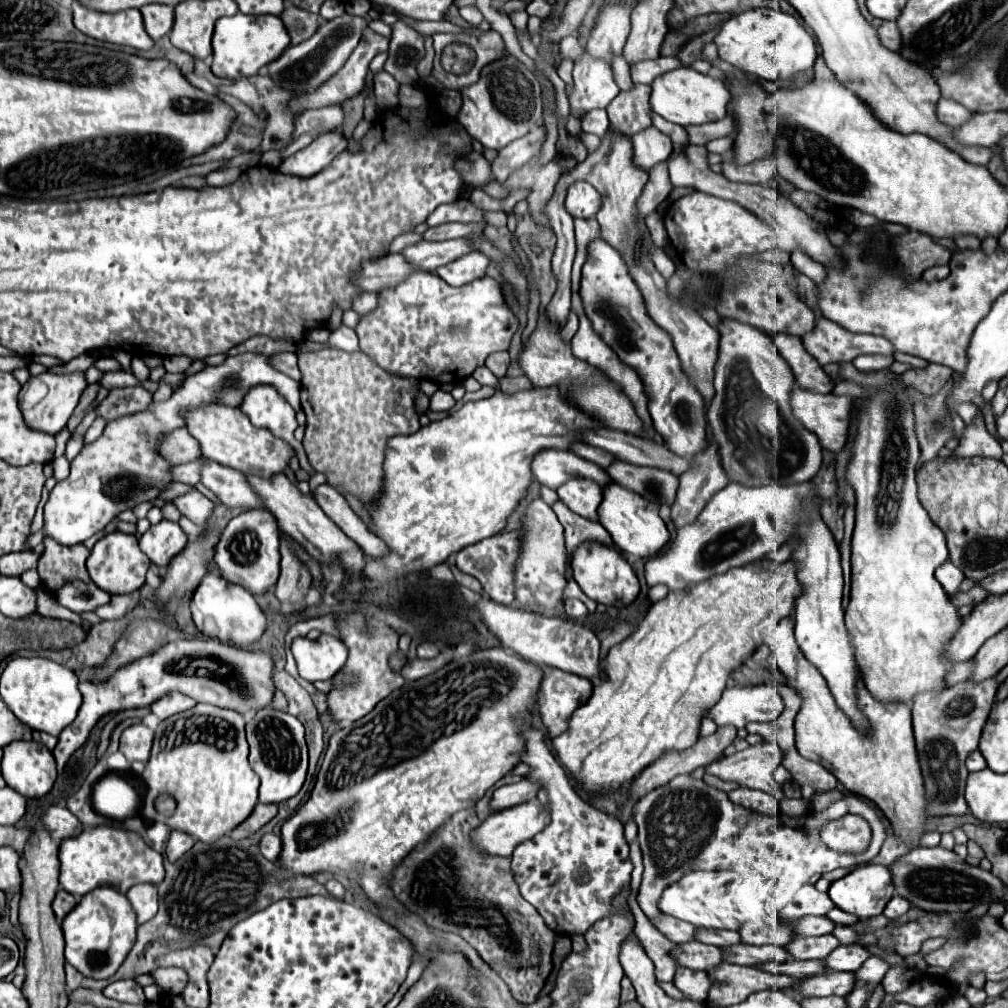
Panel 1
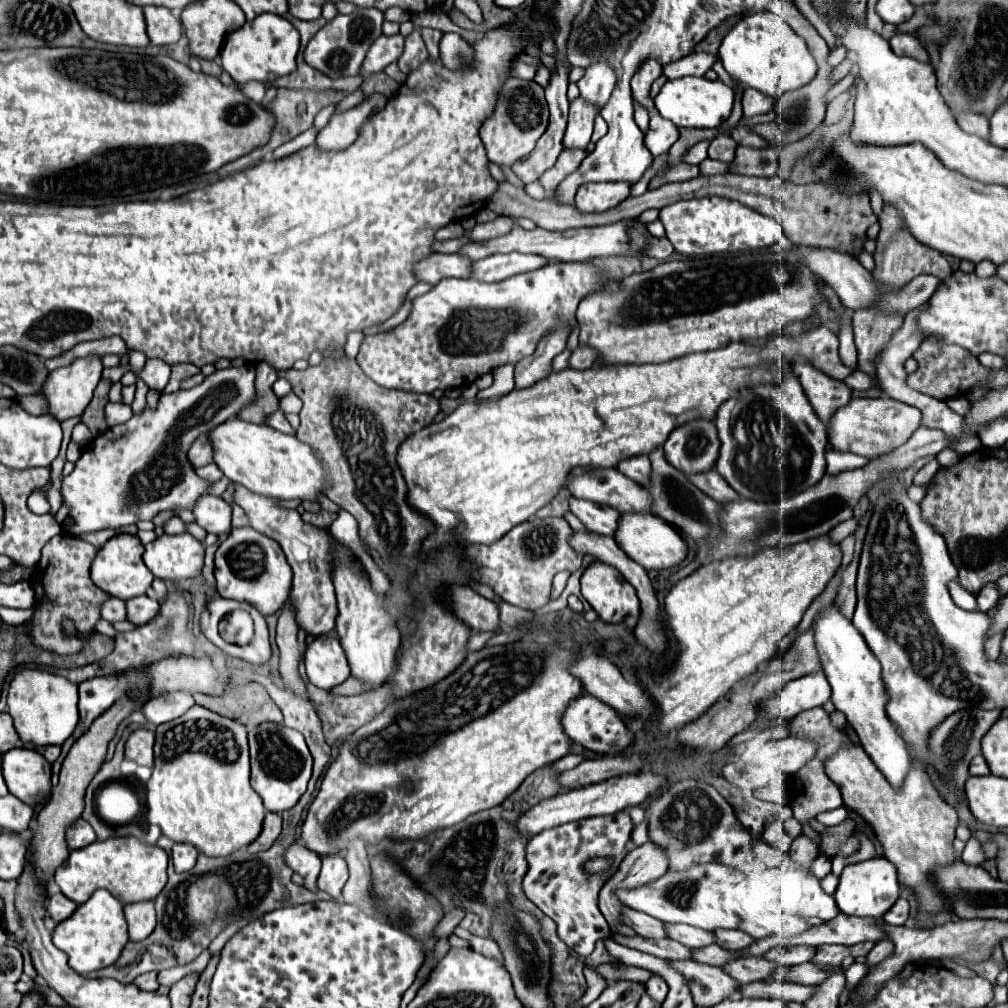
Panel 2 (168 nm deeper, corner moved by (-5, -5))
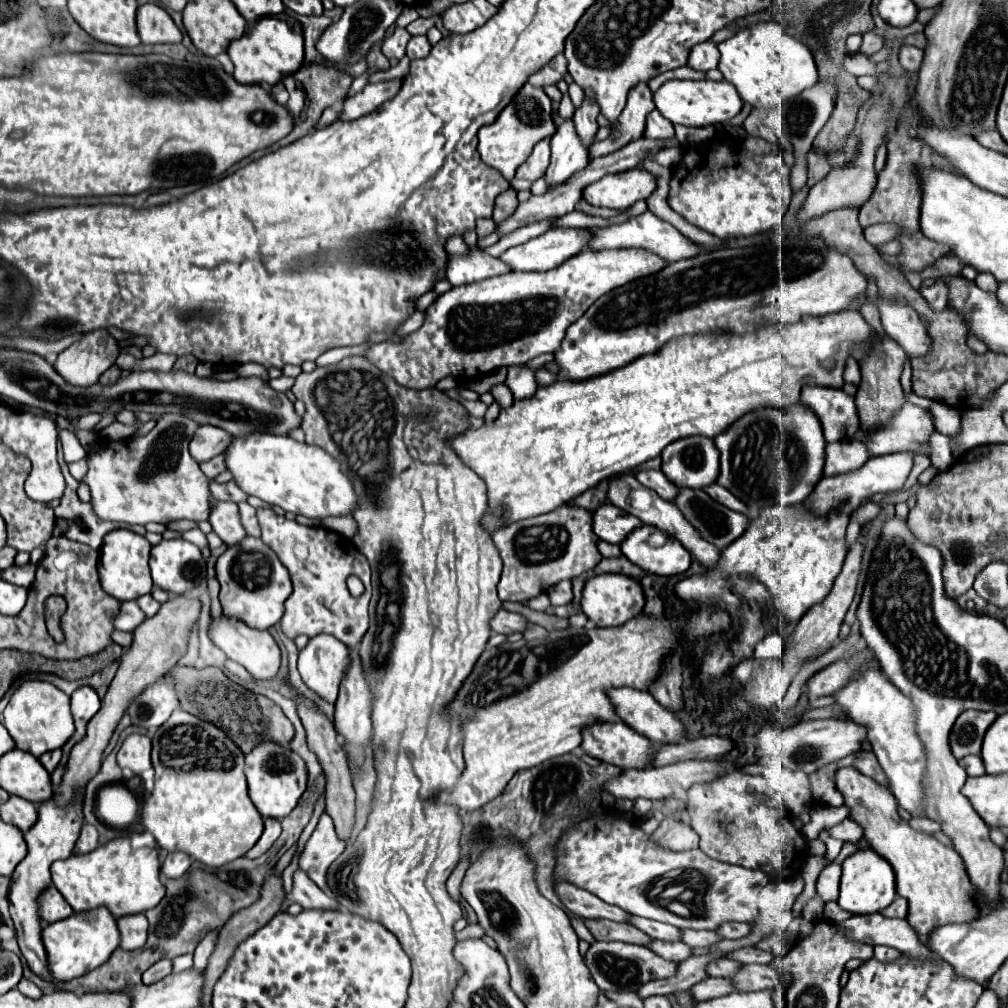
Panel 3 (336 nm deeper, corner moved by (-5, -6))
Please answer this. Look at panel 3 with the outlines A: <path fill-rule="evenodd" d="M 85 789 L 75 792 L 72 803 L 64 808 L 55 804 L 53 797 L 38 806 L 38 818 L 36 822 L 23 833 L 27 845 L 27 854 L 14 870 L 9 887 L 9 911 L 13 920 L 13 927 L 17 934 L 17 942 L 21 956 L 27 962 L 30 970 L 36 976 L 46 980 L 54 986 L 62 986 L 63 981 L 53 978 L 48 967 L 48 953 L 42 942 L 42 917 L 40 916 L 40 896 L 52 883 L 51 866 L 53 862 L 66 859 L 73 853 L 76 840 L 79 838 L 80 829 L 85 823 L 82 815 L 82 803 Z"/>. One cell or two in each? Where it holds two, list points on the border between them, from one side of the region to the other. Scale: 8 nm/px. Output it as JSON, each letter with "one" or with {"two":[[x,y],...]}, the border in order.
{"A":"one"}

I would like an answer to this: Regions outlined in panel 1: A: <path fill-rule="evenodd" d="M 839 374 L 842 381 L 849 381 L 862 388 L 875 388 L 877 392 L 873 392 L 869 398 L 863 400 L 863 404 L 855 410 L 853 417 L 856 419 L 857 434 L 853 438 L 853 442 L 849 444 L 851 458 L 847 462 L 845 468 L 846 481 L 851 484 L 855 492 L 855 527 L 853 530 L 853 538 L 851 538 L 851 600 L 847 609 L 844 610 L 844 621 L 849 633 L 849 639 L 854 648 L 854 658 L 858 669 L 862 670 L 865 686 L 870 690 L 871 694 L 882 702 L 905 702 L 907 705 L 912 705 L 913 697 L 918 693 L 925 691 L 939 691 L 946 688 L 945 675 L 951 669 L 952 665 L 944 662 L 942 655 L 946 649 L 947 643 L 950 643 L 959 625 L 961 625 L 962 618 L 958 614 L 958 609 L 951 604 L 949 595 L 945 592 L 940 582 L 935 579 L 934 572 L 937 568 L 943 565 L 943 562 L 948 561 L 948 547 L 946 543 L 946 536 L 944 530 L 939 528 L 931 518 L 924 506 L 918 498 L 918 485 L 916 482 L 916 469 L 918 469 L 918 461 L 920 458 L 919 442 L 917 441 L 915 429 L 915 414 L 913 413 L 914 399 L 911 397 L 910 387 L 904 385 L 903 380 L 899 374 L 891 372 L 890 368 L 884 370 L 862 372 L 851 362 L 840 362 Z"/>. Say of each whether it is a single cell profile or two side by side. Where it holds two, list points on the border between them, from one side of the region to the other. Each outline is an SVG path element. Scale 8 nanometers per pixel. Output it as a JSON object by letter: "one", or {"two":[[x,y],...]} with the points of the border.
{"A":"one"}

